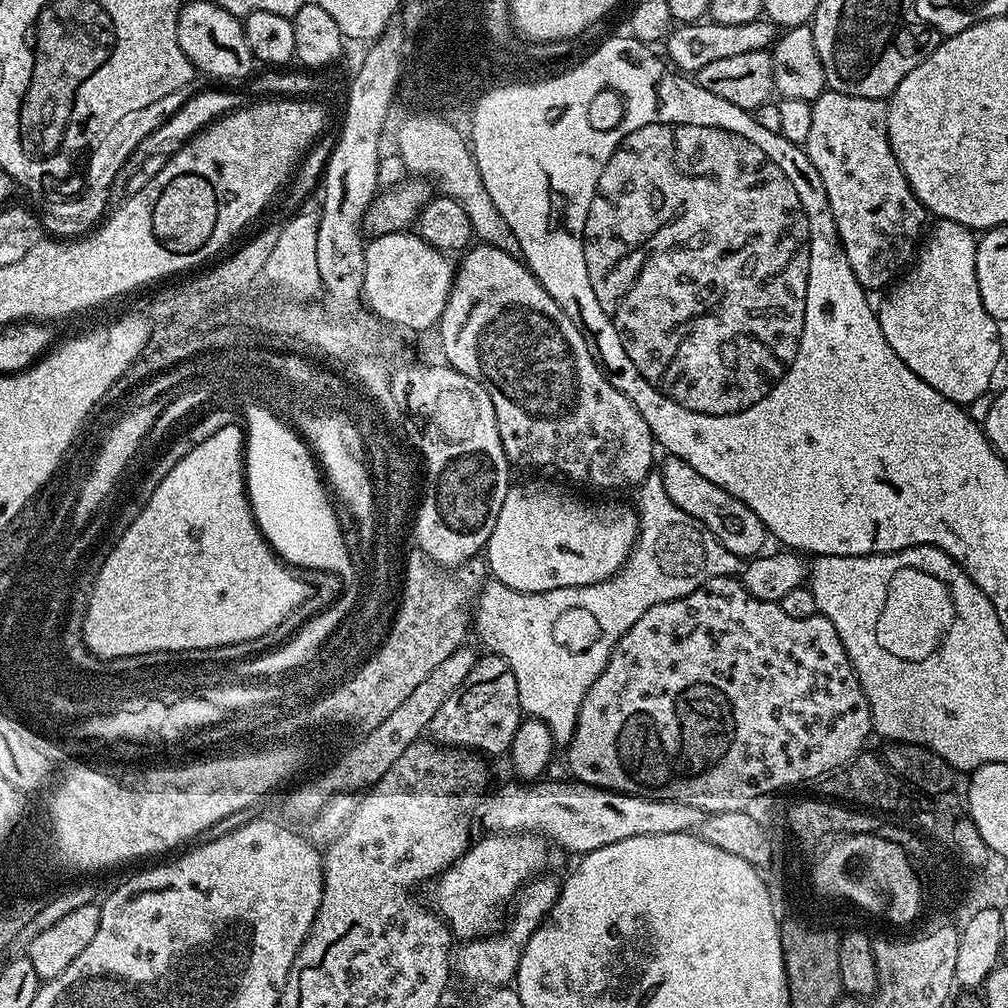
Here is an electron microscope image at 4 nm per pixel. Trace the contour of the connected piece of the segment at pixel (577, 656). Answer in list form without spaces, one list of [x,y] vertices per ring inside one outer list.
[[[659,471],[649,472],[644,483],[639,485],[640,532],[636,535],[636,544],[628,555],[628,560],[609,580],[603,580],[590,586],[577,588],[559,588],[540,592],[540,604],[528,604],[526,612],[518,612],[518,618],[512,618],[512,624],[500,620],[498,624],[490,624],[490,630],[482,630],[479,643],[489,653],[503,658],[514,670],[514,682],[518,684],[518,702],[520,711],[525,717],[540,720],[550,730],[553,745],[557,749],[567,749],[574,738],[575,726],[579,711],[587,691],[606,666],[614,646],[650,610],[650,606],[658,606],[662,602],[670,602],[674,598],[682,598],[694,590],[698,590],[710,578],[715,576],[736,576],[741,571],[741,557],[730,554],[698,518],[690,518],[686,510],[678,510],[670,498],[666,498],[666,486],[662,486]]]

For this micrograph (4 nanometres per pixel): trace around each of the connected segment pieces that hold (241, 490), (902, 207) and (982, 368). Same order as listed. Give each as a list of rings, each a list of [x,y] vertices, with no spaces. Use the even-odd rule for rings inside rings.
[[[221,423],[216,431],[210,434],[210,438],[206,438],[206,442],[198,442],[198,446],[194,446],[194,450],[186,454],[186,458],[179,460],[164,477],[160,478],[154,494],[150,494],[150,502],[146,502],[138,518],[130,522],[126,534],[115,537],[116,545],[108,548],[113,561],[96,585],[96,593],[92,598],[93,613],[90,614],[86,628],[88,642],[103,656],[119,655],[123,650],[147,650],[147,648],[158,648],[161,652],[189,652],[201,646],[215,646],[217,649],[224,647],[225,644],[243,646],[250,639],[276,631],[297,605],[303,602],[306,595],[305,584],[302,582],[295,584],[292,576],[288,576],[281,568],[276,568],[277,560],[268,557],[266,544],[260,544],[262,534],[260,527],[256,525],[246,491],[243,453],[246,447],[246,432],[239,423],[236,424]]]
[[[825,90],[811,105],[810,138],[802,147],[822,178],[846,262],[864,289],[887,289],[917,255],[915,236],[926,228],[926,209],[902,174],[890,146],[888,105],[831,90]]]
[[[937,219],[935,223],[933,228],[931,225],[927,229],[914,263],[887,289],[888,297],[878,304],[878,315],[882,334],[886,334],[886,342],[890,342],[890,350],[894,350],[894,354],[898,354],[898,358],[902,358],[922,382],[934,386],[938,394],[950,398],[955,404],[967,406],[974,402],[974,398],[989,395],[988,387],[1000,364],[1001,325],[986,314],[982,294],[976,292],[974,258],[977,233],[958,222]]]

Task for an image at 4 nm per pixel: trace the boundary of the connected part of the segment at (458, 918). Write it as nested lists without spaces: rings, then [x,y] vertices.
[[[510,832],[490,834],[486,840],[473,843],[454,863],[427,885],[427,903],[433,912],[448,925],[449,929],[460,938],[483,938],[495,933],[501,927],[500,911],[504,903],[511,901],[521,886],[527,884],[533,876],[539,876],[548,864],[549,841],[543,836]]]

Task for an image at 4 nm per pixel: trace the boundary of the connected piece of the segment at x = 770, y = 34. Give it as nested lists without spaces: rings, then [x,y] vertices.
[[[767,18],[746,22],[742,26],[722,26],[711,22],[682,24],[673,27],[668,33],[666,47],[668,47],[669,57],[667,56],[667,59],[673,69],[684,74],[695,74],[709,62],[719,62],[722,58],[730,58],[737,54],[750,54],[750,50],[763,52],[771,49],[777,39],[777,25]]]

